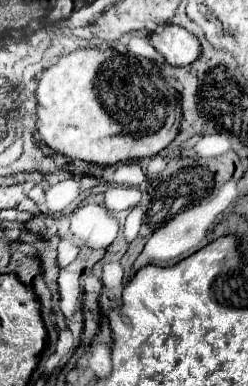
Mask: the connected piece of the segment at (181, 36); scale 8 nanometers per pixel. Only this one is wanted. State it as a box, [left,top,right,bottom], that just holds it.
[150,25,200,67]

